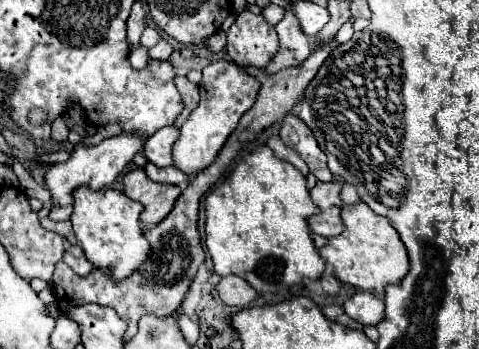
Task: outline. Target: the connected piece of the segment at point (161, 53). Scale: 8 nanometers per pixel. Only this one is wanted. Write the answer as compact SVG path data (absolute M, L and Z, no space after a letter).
M159 40L159 42L149 50L149 56L151 56L153 60L167 60L167 58L171 56L171 52L173 52L173 48L171 48L165 40Z

